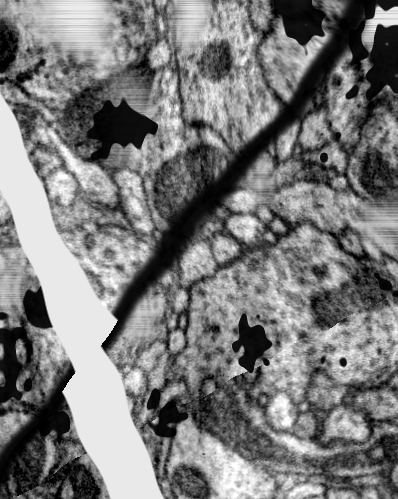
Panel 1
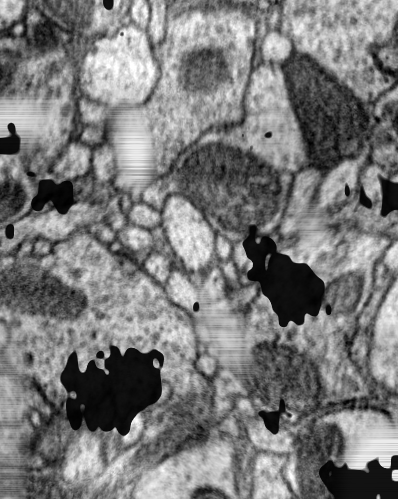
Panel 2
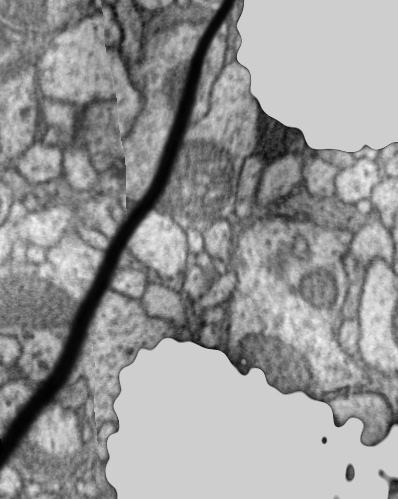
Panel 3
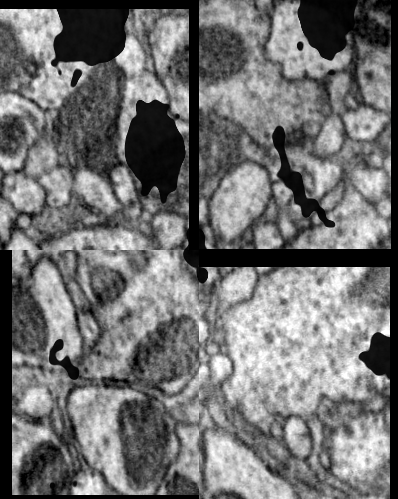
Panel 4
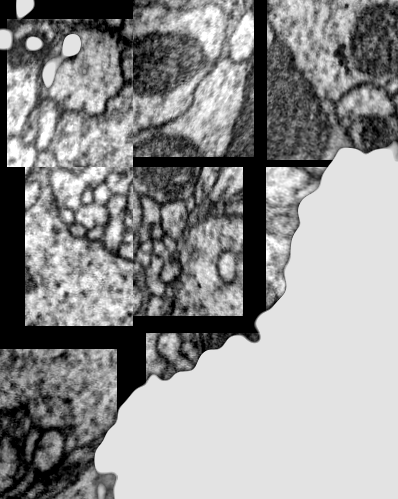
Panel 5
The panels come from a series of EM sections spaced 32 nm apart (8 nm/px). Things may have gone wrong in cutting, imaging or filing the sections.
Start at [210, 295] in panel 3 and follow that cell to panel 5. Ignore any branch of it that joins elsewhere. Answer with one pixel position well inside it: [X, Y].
[171, 271]

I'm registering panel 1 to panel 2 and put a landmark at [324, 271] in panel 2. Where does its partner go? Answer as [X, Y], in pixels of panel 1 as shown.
[104, 265]

